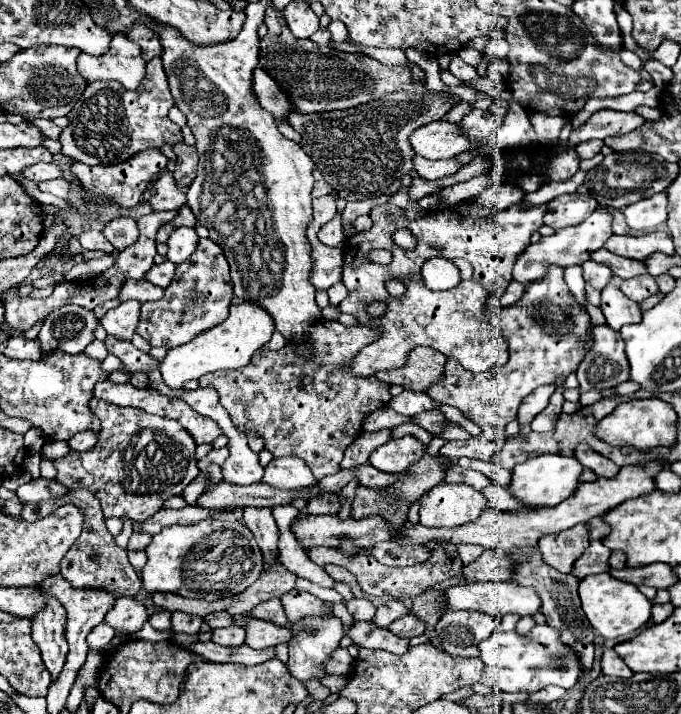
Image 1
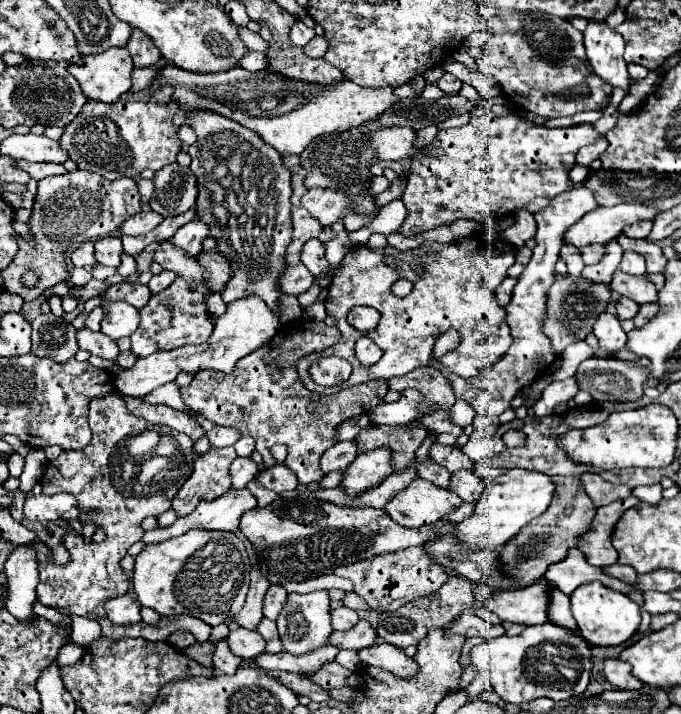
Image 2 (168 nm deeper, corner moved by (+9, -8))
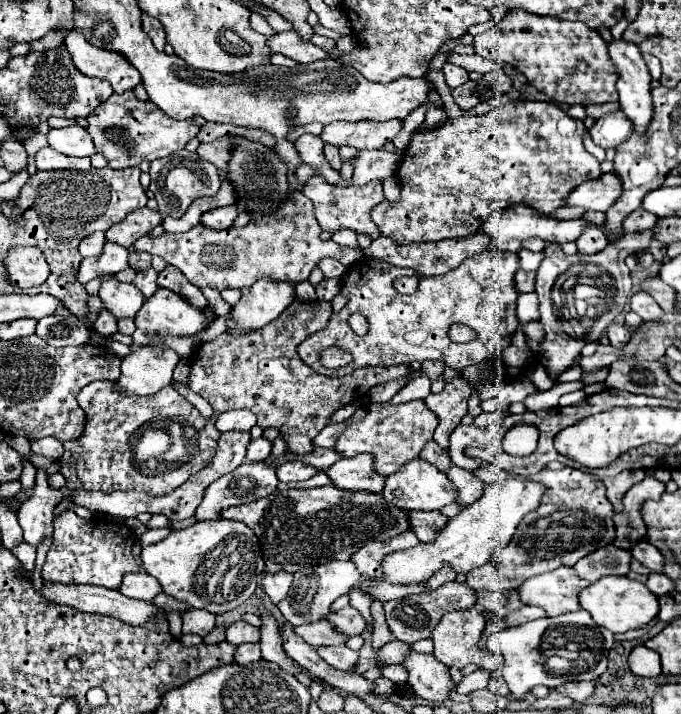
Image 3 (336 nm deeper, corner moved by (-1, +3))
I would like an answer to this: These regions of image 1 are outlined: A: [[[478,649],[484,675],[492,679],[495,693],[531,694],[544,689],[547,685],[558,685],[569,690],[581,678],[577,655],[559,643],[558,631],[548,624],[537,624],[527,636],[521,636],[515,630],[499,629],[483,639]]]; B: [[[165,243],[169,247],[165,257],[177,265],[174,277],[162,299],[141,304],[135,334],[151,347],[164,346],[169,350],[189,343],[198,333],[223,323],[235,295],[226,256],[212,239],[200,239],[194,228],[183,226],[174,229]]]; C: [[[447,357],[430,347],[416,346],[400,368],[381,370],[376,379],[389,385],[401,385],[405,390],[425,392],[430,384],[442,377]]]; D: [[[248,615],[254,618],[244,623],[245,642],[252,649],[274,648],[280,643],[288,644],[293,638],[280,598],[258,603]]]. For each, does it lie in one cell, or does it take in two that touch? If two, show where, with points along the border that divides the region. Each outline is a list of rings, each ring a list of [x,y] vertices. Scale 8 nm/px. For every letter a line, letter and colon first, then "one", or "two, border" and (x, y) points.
A: one
B: two, border (199, 238), (189, 257), (177, 265)
C: one
D: two, border (254, 618), (269, 620), (280, 625), (289, 625)

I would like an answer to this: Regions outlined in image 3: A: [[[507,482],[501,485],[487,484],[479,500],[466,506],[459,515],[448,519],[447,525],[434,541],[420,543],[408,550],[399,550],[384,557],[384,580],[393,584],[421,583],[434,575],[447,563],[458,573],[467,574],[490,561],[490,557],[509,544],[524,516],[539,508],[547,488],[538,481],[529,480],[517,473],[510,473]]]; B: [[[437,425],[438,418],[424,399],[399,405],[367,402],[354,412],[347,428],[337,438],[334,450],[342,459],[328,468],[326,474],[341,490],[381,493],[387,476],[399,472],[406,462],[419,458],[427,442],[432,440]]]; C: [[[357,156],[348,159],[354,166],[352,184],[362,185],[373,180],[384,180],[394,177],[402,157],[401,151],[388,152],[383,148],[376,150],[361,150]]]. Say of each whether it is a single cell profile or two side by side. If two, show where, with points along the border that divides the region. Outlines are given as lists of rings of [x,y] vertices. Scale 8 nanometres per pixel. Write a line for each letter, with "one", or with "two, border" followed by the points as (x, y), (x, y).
A: one
B: two, border (342, 457), (350, 457), (358, 453), (367, 452), (373, 457), (374, 468), (385, 477)
C: one

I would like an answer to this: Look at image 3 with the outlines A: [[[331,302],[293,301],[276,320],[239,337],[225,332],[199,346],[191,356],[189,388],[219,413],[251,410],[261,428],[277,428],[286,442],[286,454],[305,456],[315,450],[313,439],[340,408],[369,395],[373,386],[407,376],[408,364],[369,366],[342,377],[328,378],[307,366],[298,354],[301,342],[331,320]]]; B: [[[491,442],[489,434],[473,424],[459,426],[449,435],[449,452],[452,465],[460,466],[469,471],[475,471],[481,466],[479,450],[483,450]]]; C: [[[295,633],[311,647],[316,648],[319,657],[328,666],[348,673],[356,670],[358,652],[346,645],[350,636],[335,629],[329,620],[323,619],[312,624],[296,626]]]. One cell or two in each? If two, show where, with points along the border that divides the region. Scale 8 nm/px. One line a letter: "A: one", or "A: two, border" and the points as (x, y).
A: one
B: one
C: two, border (345, 644), (322, 645), (316, 649)

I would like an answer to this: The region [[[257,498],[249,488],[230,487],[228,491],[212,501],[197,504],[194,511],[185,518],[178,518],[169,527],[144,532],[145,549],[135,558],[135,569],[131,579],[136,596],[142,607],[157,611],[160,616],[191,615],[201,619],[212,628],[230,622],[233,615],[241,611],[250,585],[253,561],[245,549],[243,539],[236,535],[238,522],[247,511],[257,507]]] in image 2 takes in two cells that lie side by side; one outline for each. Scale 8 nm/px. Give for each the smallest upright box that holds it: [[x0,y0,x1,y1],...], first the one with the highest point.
[[143,486,257,545],[131,530,254,628]]

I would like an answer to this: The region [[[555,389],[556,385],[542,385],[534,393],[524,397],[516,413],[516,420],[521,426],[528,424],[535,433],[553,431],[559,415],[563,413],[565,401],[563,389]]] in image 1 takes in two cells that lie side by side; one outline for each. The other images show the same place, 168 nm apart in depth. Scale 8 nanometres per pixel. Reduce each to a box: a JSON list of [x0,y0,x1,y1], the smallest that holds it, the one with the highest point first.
[[516,385,556,426],[530,389,564,433]]

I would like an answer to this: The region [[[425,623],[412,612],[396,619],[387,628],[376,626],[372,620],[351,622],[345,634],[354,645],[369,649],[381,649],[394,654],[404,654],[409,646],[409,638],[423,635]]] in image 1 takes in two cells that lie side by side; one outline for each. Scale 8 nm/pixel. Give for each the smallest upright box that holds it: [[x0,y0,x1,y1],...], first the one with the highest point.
[[387,612,425,639],[345,620,409,654]]

